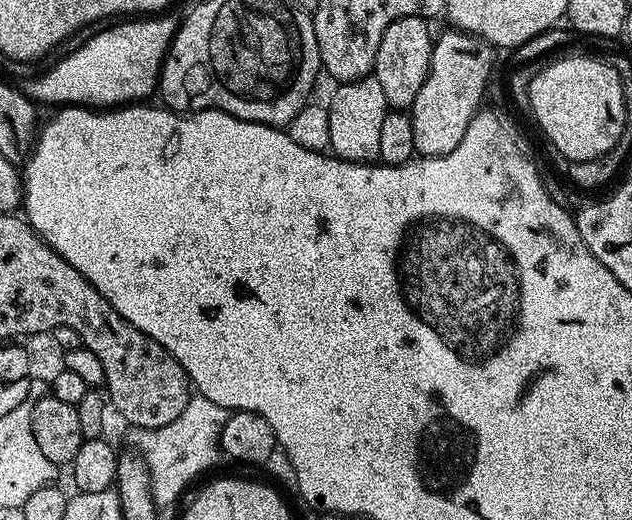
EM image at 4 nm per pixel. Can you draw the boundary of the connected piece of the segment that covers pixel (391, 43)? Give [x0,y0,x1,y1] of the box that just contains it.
[374,16,433,109]

